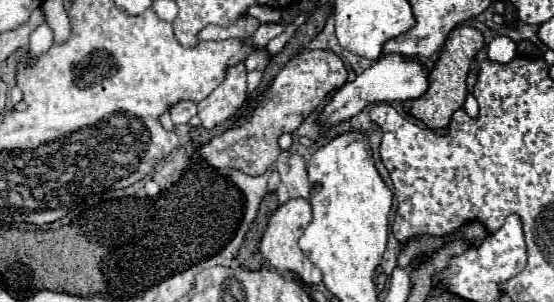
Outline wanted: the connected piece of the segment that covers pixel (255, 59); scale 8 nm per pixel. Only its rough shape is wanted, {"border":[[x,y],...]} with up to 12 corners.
{"border":[[262,51],[244,61],[246,71],[264,71],[268,57]]}

